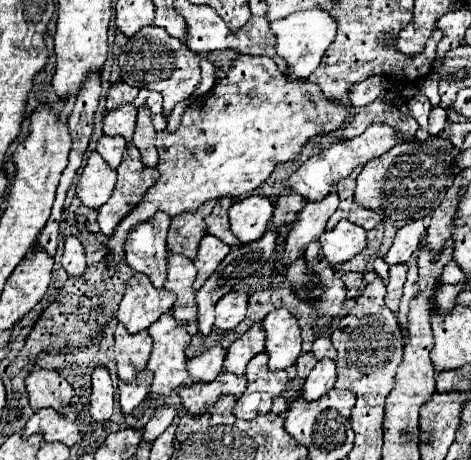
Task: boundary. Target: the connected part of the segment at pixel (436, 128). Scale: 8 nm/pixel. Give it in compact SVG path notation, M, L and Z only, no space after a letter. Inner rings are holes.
M441 106L433 108L433 110L431 110L431 116L429 116L429 126L427 126L427 132L429 132L431 136L437 136L437 134L443 130L445 122L447 122L447 114L445 114L445 110L443 110Z

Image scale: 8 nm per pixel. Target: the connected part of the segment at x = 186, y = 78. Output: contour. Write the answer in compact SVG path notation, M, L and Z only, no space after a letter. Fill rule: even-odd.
M157 26L143 28L135 36L131 36L127 44L123 46L123 52L117 58L123 82L135 86L135 80L137 80L137 86L155 90L163 96L165 116L169 116L173 106L179 104L181 100L187 100L201 84L199 62L201 62L199 54L191 52L181 40L171 38L163 28L157 28Z

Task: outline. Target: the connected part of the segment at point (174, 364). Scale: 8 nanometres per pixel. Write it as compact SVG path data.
M165 312L147 330L149 330L151 338L153 338L153 352L151 352L151 358L149 358L149 364L147 364L147 368L153 370L153 374L155 374L153 384L151 384L151 392L153 394L165 394L167 396L173 388L191 386L193 380L191 380L191 374L185 368L185 364L187 364L185 348L187 348L191 336L197 332L197 328L191 326L191 324L177 324L175 318L173 318L173 314L171 312Z

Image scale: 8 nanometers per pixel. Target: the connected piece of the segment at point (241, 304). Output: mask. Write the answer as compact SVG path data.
M229 292L215 306L215 328L233 330L239 322L245 320L247 312L247 294L245 292Z

